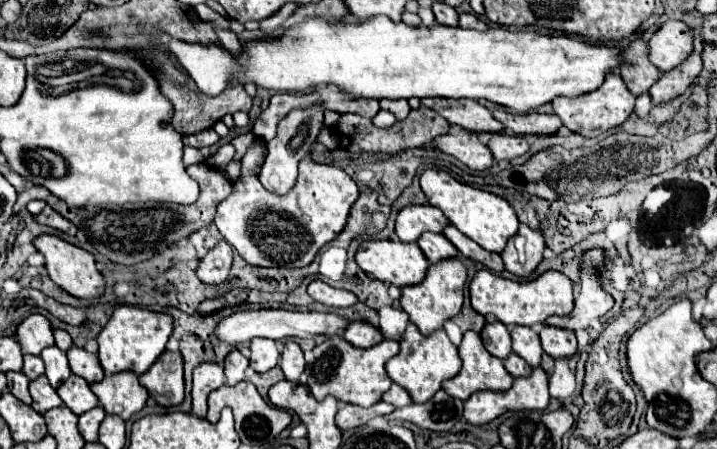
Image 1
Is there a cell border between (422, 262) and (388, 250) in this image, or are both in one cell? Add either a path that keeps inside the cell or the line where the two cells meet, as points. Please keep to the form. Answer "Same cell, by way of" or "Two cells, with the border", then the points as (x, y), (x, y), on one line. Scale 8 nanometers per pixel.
Same cell, by way of (419, 264)

